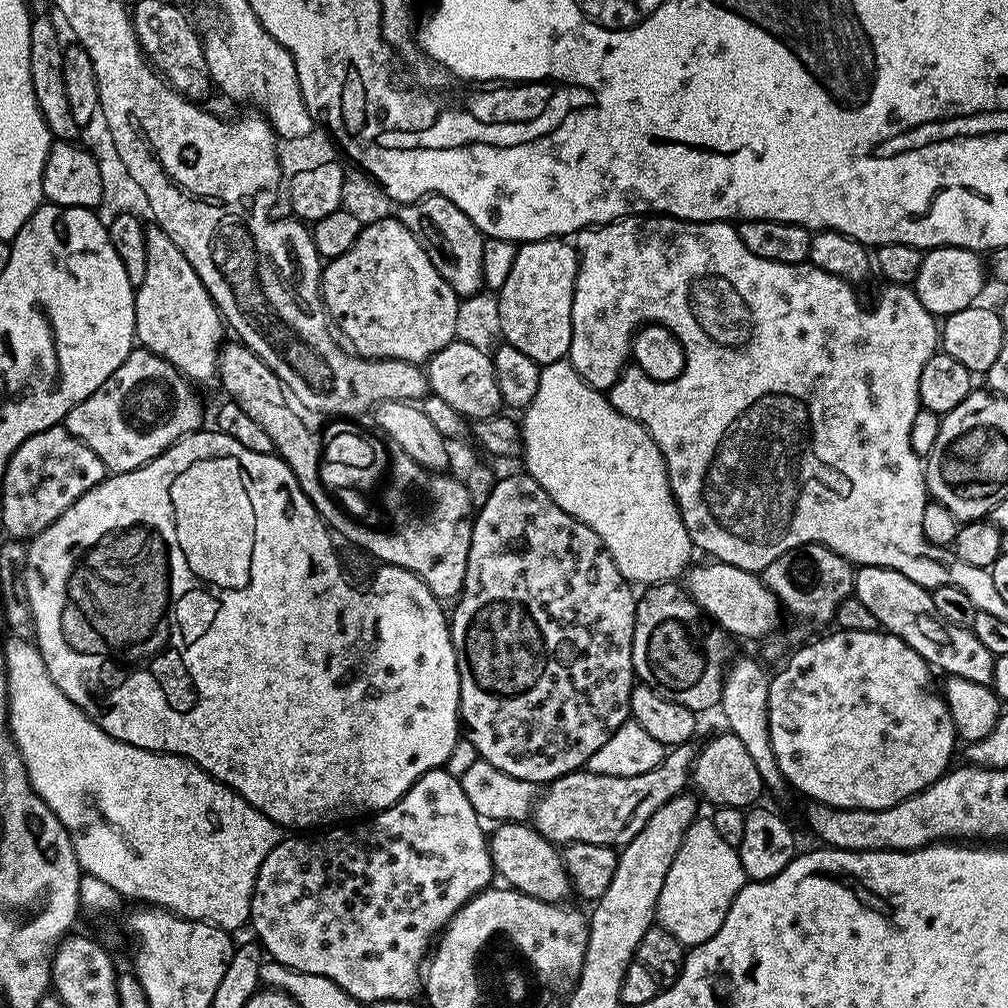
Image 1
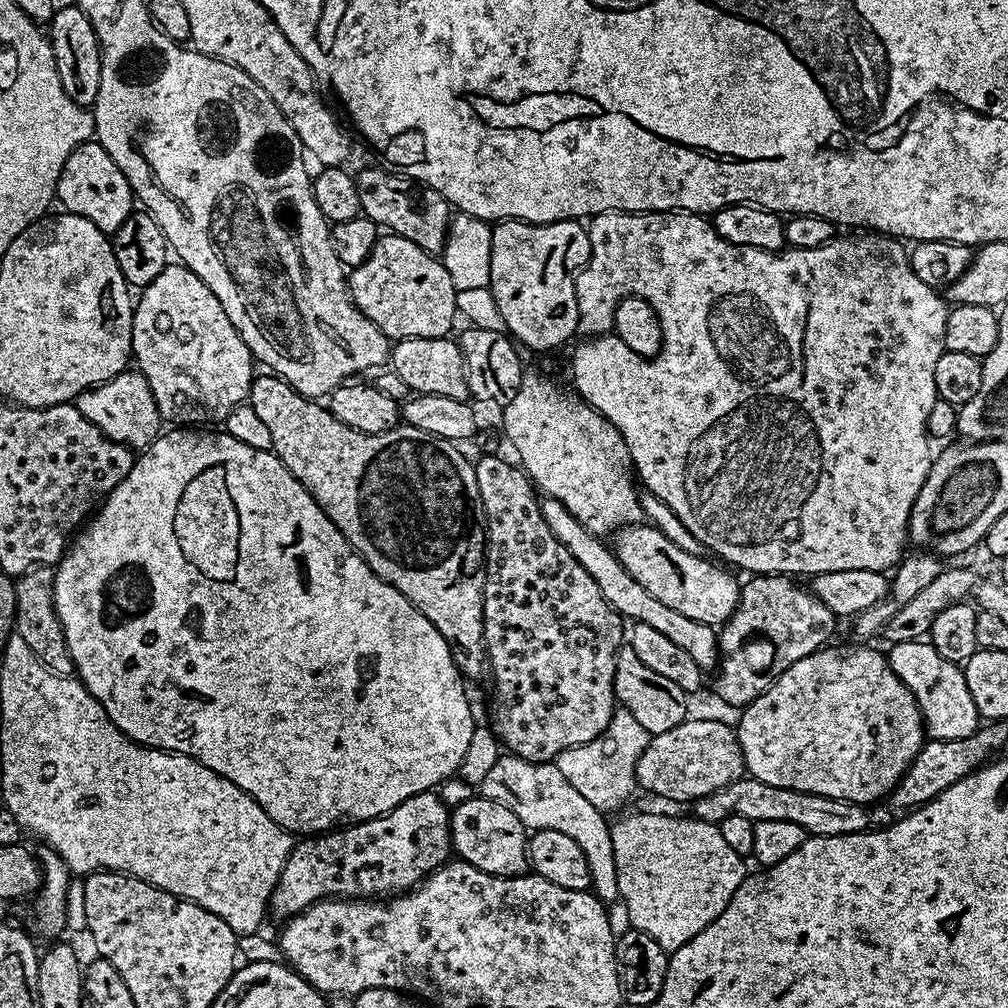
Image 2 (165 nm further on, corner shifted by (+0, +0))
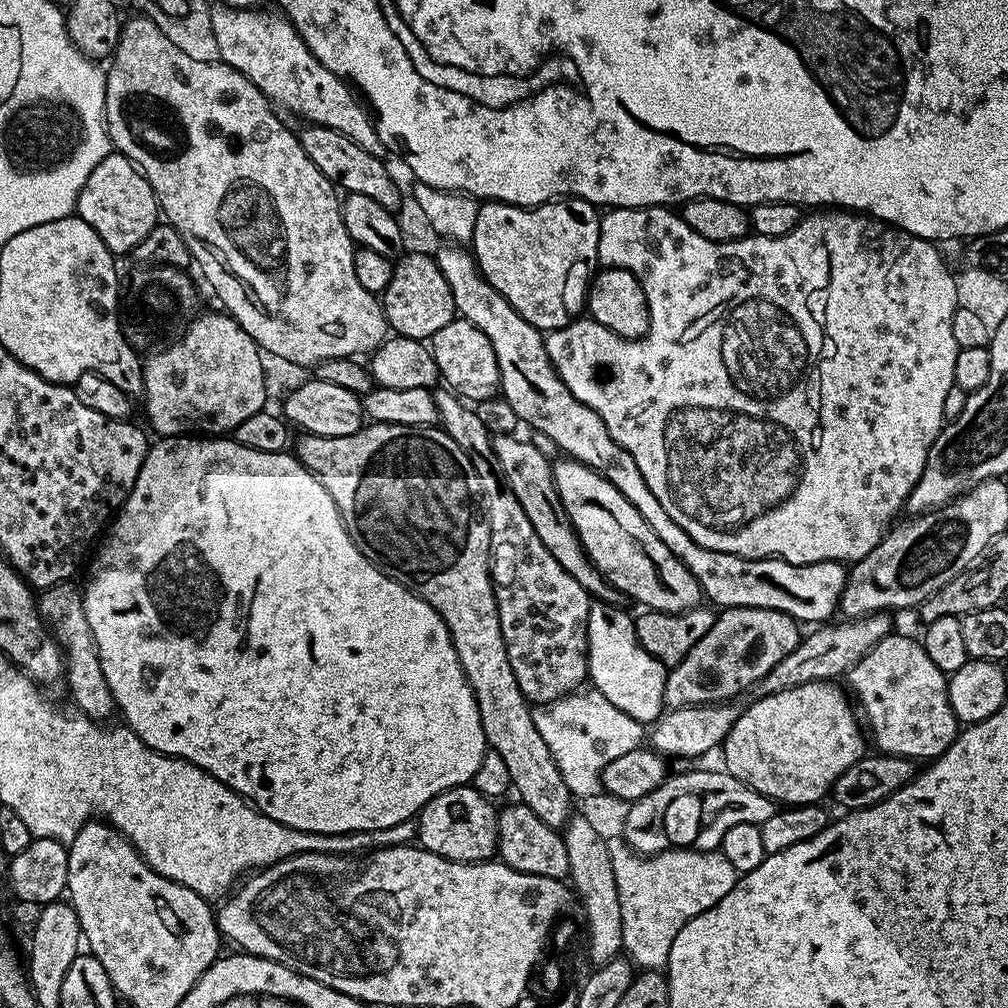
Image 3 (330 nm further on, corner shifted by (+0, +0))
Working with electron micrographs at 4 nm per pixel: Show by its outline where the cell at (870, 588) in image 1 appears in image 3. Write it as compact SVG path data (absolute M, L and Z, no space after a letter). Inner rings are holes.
M440 246L434 253L436 265L442 270L446 282L450 286L450 294L456 303L457 313L469 320L486 338L490 338L490 346L494 346L494 354L498 358L500 371L500 392L506 402L514 408L519 423L529 424L533 433L550 438L556 443L561 453L571 459L599 472L642 514L642 518L662 538L666 550L690 570L692 577L698 582L705 601L711 602L717 609L725 608L761 608L762 610L778 610L787 616L793 616L798 622L808 626L816 626L828 622L837 615L840 596L848 581L849 569L838 560L823 560L813 564L791 564L785 560L769 558L752 560L749 556L730 554L722 550L703 548L670 514L666 514L662 502L646 486L646 478L642 470L634 463L634 458L610 438L610 430L606 430L606 422L598 418L590 406L578 402L574 394L562 382L556 373L556 367L546 354L544 336L540 329L530 326L476 267L471 251L460 246Z

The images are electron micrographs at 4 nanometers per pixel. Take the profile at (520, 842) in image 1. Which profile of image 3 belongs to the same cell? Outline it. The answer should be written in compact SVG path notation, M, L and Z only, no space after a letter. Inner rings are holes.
M474 786L451 788L438 794L418 813L420 820L419 847L438 854L447 860L457 860L463 864L488 862L497 855L498 815L492 809L493 801Z

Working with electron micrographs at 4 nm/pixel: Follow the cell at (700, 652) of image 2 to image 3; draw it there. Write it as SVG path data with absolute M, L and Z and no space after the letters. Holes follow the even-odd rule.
M516 434L493 435L492 445L494 454L498 454L498 466L502 466L502 474L510 490L514 490L514 498L518 498L518 506L526 510L526 518L530 518L530 526L534 526L534 534L542 538L542 546L546 546L546 550L554 554L558 566L562 566L562 570L566 570L566 574L570 574L574 582L581 584L589 597L605 604L620 604L622 593L613 584L609 584L608 579L589 560L584 547L580 544L580 539L576 536L576 531L572 528L566 510L560 506L549 457L544 456L534 442L528 441L527 444L526 441L519 440Z

